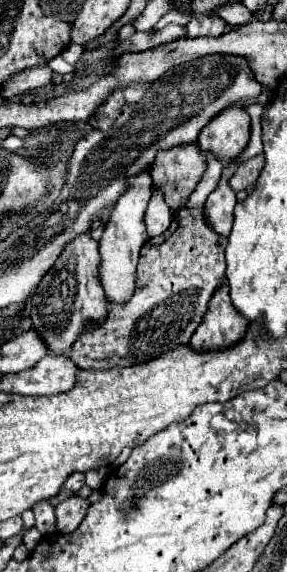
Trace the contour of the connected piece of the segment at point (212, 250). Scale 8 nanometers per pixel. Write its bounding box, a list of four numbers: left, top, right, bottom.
[69,156,227,370]

